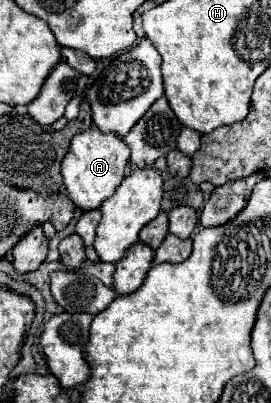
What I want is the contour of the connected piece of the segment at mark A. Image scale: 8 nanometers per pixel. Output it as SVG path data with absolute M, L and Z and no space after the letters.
M88 128L76 134L62 160L64 186L68 190L70 200L76 204L76 208L92 210L98 208L106 198L110 198L120 186L120 182L124 180L128 158L130 158L128 146L124 146L122 136L118 134L104 134L98 128Z

